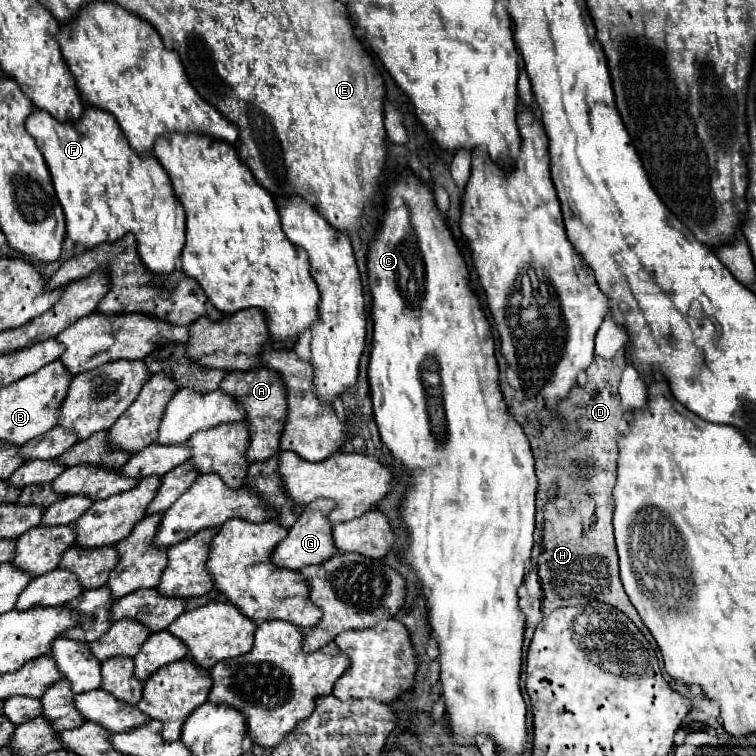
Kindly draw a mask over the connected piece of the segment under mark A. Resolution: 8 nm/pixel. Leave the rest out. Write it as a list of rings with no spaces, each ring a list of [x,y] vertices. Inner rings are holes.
[[[262,368],[260,370],[234,370],[230,372],[222,384],[220,390],[234,396],[244,408],[246,408],[246,422],[250,426],[250,448],[246,452],[250,462],[258,462],[258,460],[266,460],[272,454],[276,454],[280,450],[280,434],[284,430],[284,422],[286,422],[286,414],[288,414],[288,406],[286,406],[286,386],[280,378],[280,374],[274,374],[274,370]]]

